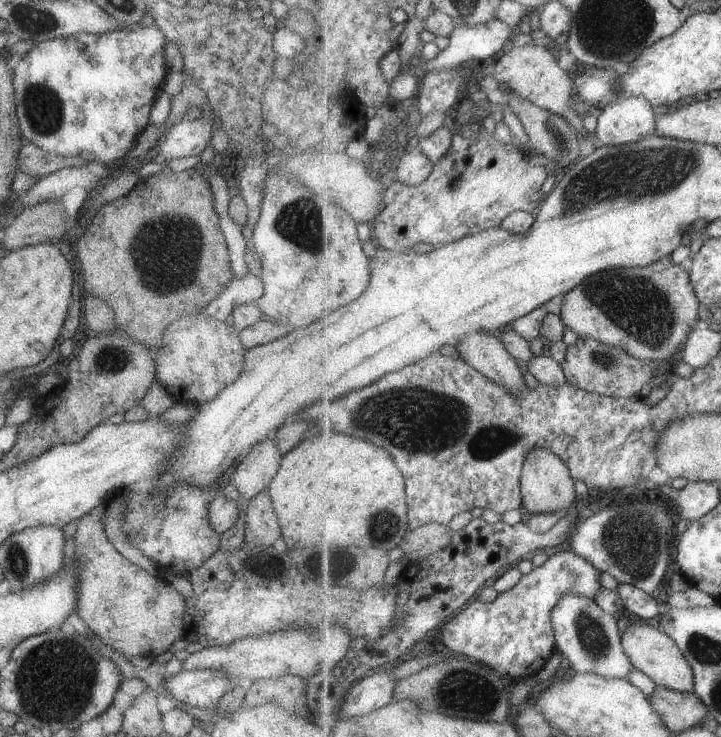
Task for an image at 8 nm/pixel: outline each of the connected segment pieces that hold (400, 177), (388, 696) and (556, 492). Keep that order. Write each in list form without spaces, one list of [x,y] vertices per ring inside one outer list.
[[[408,147],[396,166],[396,178],[402,184],[420,186],[433,173],[434,163],[416,147]]]
[[[389,670],[361,679],[355,684],[345,700],[342,710],[334,719],[367,715],[394,703],[399,684],[399,678]]]
[[[537,446],[526,454],[521,470],[521,494],[523,494],[523,507],[532,515],[539,513],[564,514],[573,509],[577,498],[576,481],[565,463],[551,449]]]

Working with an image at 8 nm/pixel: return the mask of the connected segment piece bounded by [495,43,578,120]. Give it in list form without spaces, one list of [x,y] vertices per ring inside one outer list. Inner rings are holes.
[[[533,43],[514,47],[511,51],[503,52],[496,61],[495,79],[540,108],[561,113],[569,120],[573,115],[578,115],[569,106],[569,100],[572,100],[573,97],[571,92],[576,84],[573,83],[569,71],[565,71],[559,66],[558,57],[551,50]]]

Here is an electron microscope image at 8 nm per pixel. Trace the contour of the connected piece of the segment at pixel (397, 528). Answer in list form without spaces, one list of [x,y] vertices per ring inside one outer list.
[[[344,433],[317,434],[282,456],[275,477],[265,490],[272,503],[287,551],[315,546],[366,547],[393,550],[409,532],[405,476],[393,456],[371,442]]]

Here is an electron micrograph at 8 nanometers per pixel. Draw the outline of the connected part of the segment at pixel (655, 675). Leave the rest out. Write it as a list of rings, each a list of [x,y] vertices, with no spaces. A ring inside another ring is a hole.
[[[630,624],[622,635],[625,653],[633,665],[647,675],[659,688],[694,692],[696,680],[692,666],[685,659],[679,645],[668,633],[656,628],[655,624]]]

